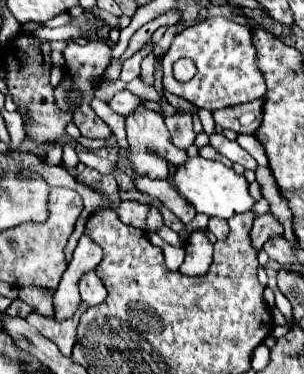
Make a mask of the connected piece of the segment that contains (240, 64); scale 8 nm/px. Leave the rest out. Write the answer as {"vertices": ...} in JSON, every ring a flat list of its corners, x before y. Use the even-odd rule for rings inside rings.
{"vertices":[[222,16,206,18,204,22,176,34,162,64,164,64,164,88,176,96,190,100,198,108,218,110,234,104,252,102,266,94,264,78,256,66,256,50,252,44,250,28,246,24,238,24],[180,58,192,58,196,64,198,72,188,82,178,82,172,74,172,66]]}

